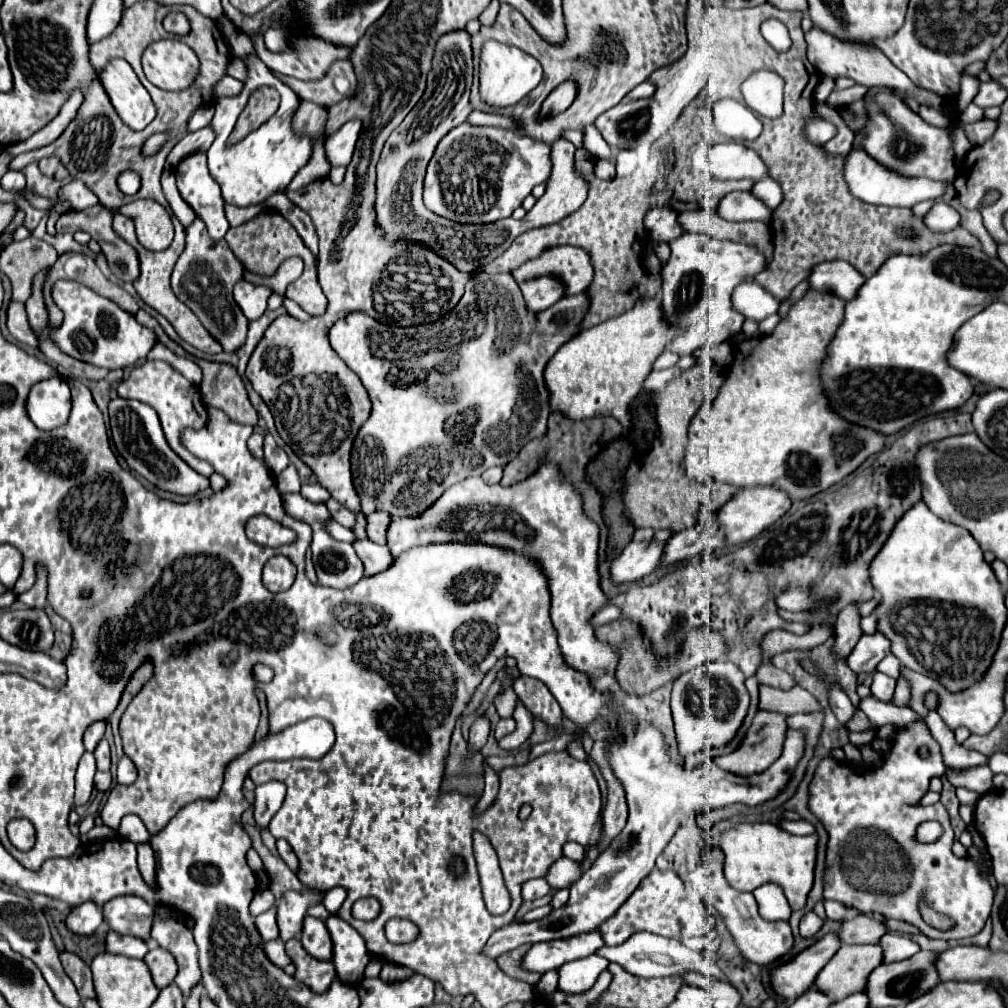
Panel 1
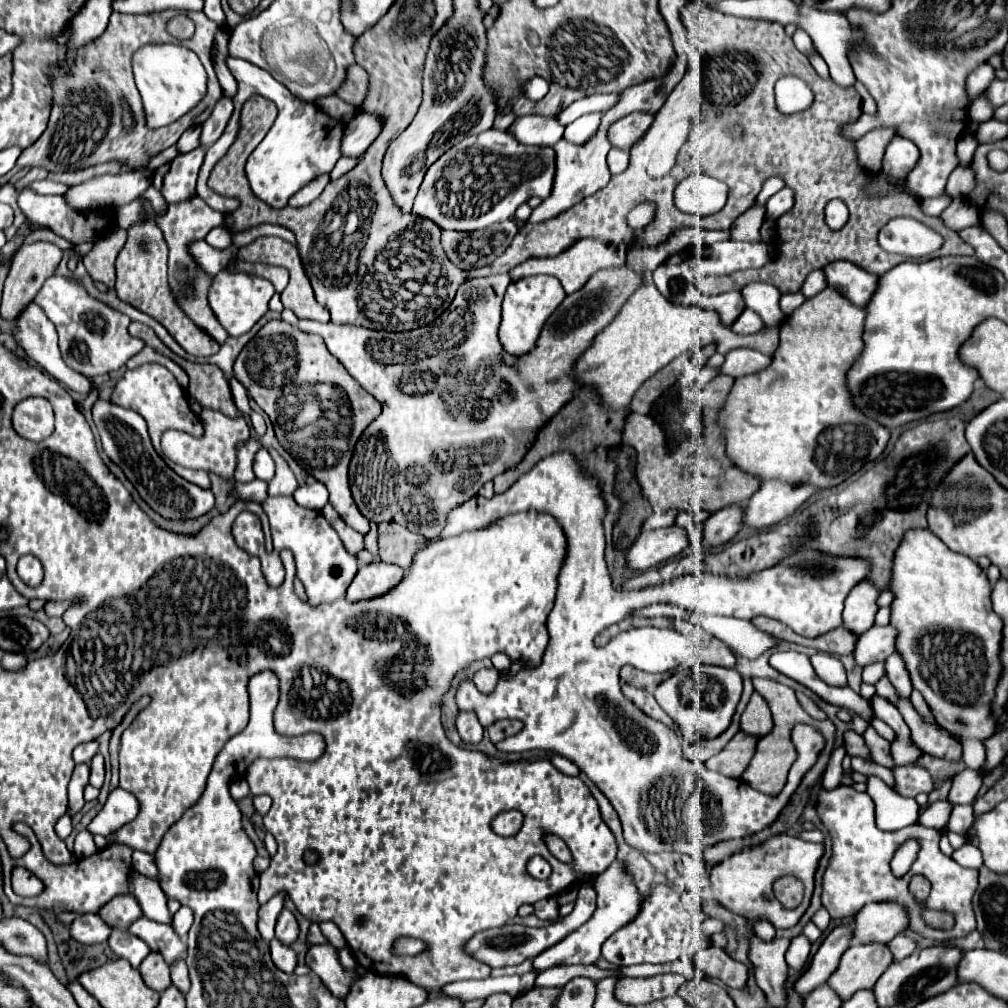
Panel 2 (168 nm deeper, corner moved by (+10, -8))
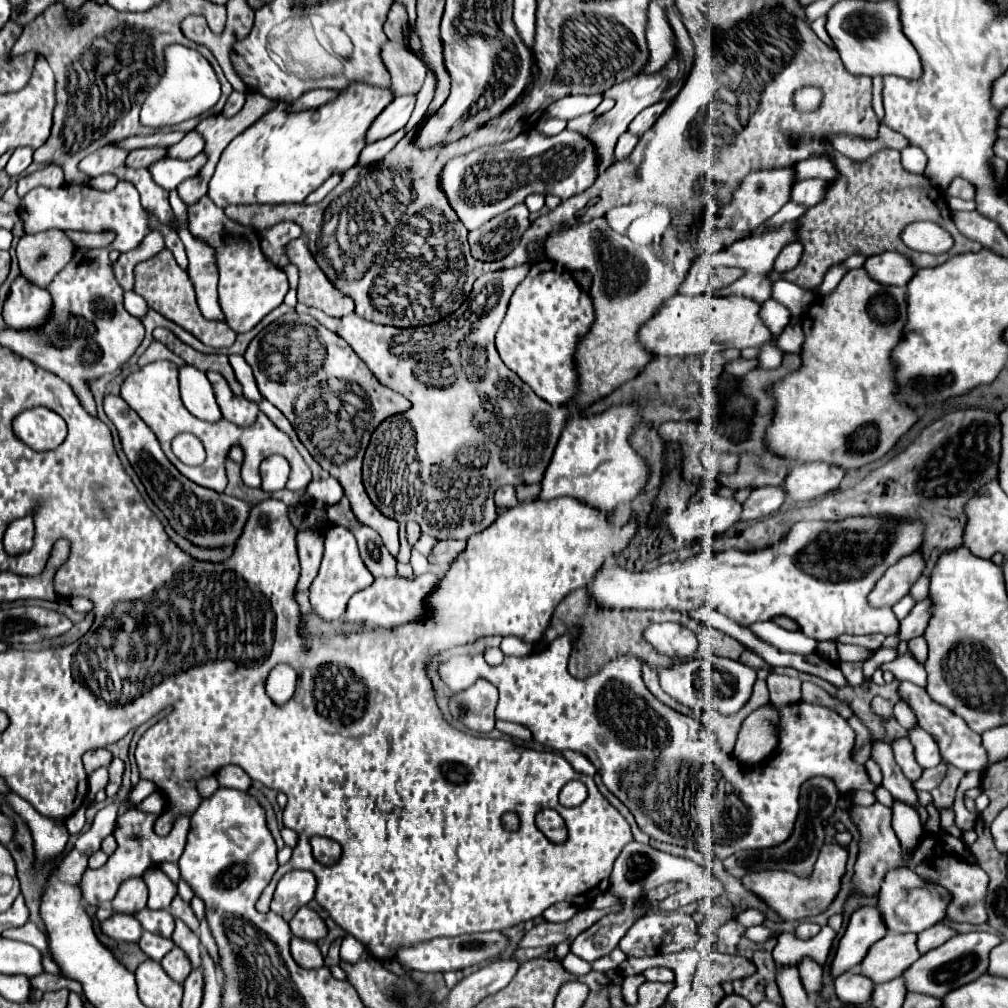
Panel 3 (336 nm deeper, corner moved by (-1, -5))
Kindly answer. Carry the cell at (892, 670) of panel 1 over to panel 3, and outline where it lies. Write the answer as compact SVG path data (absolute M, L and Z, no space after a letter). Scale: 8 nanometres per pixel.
M900 682L900 698L906 700L912 706L912 710L918 716L918 724L934 738L934 742L940 748L942 760L950 762L952 766L956 766L956 768L960 768L964 772L972 772L972 770L984 772L990 766L990 760L988 760L988 754L986 754L986 750L982 746L980 734L972 732L968 728L968 724L960 716L956 716L948 708L936 704L934 700L930 700L930 696L926 694L924 688L920 688L920 686L912 684L912 682Z

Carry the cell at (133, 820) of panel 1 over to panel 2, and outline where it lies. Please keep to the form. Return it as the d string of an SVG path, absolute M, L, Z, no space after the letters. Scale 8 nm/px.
M133 851L133 869L143 875L157 877L157 867L153 863L153 855L149 855L145 851Z

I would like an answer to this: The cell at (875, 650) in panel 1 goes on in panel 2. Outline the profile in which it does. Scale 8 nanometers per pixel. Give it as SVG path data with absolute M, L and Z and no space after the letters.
M873 625L869 631L859 635L855 643L855 649L853 649L855 663L859 667L865 667L877 661L885 661L895 651L895 635L897 631L891 625L887 627Z

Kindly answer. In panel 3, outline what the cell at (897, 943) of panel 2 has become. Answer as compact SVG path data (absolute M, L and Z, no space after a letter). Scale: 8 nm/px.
M940 922L940 924L936 924L936 926L932 926L932 928L924 930L924 932L920 932L916 946L918 946L918 950L920 950L922 954L926 954L926 952L930 952L932 948L942 946L942 944L944 944L946 940L950 940L952 936L956 936L956 932L954 932L950 926L946 926L944 922Z

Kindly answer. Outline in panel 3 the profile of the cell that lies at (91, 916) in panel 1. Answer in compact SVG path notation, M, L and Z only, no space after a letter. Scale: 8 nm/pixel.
M114 914L102 922L102 932L114 940L138 942L142 938L142 924L132 914Z

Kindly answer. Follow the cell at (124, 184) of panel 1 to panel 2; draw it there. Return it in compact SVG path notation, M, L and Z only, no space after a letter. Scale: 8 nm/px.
M143 171L101 175L67 189L65 201L77 211L91 211L101 207L115 209L139 199L141 193L149 189L149 185L153 185L153 175L143 175Z

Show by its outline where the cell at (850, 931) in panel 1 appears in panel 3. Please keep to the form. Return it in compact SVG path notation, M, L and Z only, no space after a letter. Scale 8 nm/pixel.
M892 868L886 872L882 880L882 888L878 894L878 908L882 910L884 924L888 926L888 932L914 932L920 934L922 930L942 922L946 918L946 908L950 904L950 892L946 892L942 886L934 882L920 880L918 874L914 874L910 868Z

